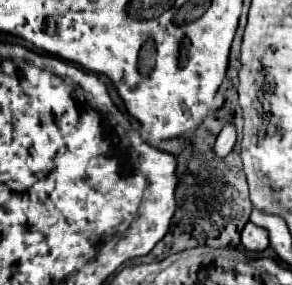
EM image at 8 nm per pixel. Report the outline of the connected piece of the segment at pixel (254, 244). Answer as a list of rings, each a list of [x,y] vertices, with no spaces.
[[[247,223],[245,229],[241,231],[241,243],[247,251],[265,251],[269,247],[269,237],[265,229]]]

